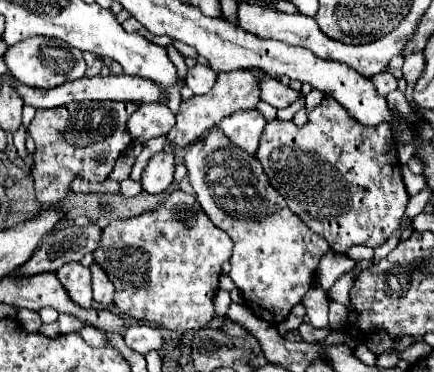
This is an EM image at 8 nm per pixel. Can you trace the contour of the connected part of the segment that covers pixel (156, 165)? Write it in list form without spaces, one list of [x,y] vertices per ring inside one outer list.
[[[157,152],[143,170],[141,184],[149,194],[161,194],[173,184],[175,158],[173,152]]]

